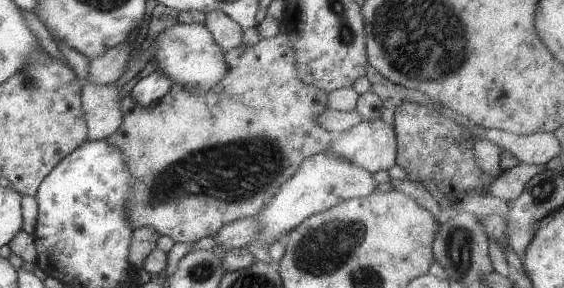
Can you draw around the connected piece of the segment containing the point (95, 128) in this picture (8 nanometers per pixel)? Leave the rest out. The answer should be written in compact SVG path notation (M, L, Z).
M82 83L81 107L86 125L86 139L110 136L122 120L120 89L114 83Z

